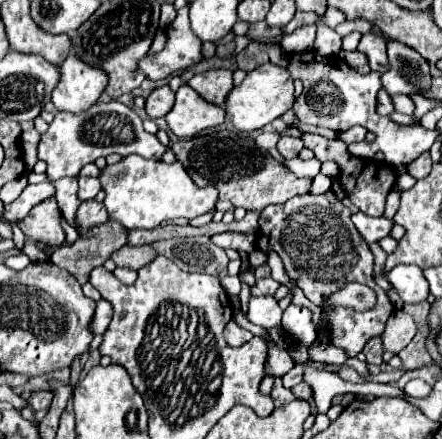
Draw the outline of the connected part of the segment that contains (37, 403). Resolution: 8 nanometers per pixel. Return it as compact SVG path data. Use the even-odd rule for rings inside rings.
M37 391L37 393L31 393L29 407L35 409L35 411L41 411L41 409L49 407L51 401L53 401L53 393L51 391Z

